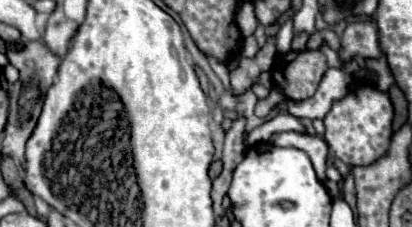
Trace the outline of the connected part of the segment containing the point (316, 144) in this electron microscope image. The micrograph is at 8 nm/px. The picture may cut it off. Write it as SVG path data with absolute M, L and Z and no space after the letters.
M274 133L270 137L270 143L278 145L278 147L296 147L296 149L302 149L308 153L316 173L318 173L318 179L322 183L326 183L326 157L328 157L328 145L316 135L306 135L306 133Z

